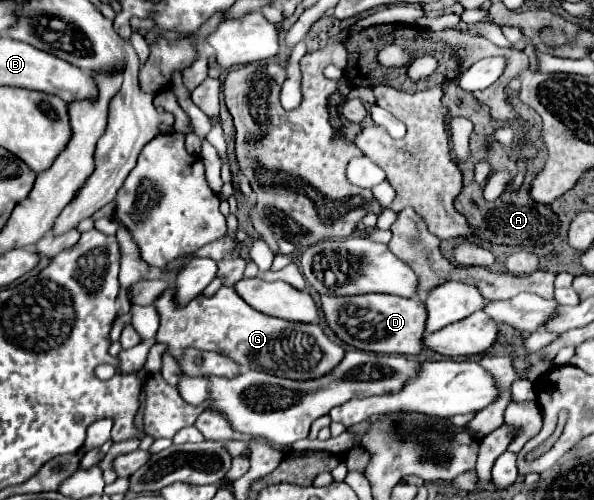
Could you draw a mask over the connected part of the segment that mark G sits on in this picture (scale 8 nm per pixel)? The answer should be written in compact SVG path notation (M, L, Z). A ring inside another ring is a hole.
M166 288L156 298L154 306L160 316L160 328L156 334L158 342L168 344L174 354L180 354L188 346L204 352L216 352L234 360L240 370L260 370L292 380L308 380L332 370L332 366L336 366L346 352L342 346L334 344L318 324L300 324L266 316L248 306L234 288L220 288L210 298L200 294L184 308L176 304L174 288ZM316 344L322 350L318 364Z

